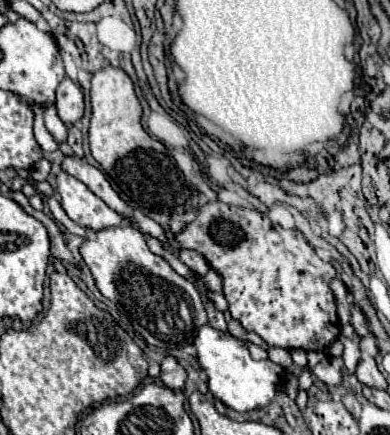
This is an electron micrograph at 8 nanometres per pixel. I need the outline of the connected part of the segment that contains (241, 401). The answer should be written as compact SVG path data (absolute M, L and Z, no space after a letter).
M203 325L197 335L195 347L197 347L199 363L209 375L209 391L217 399L221 399L227 407L239 413L267 407L275 397L281 379L285 379L285 369L281 365L273 363L271 359L255 361L249 355L245 341L233 337L229 331L215 331L213 327Z

